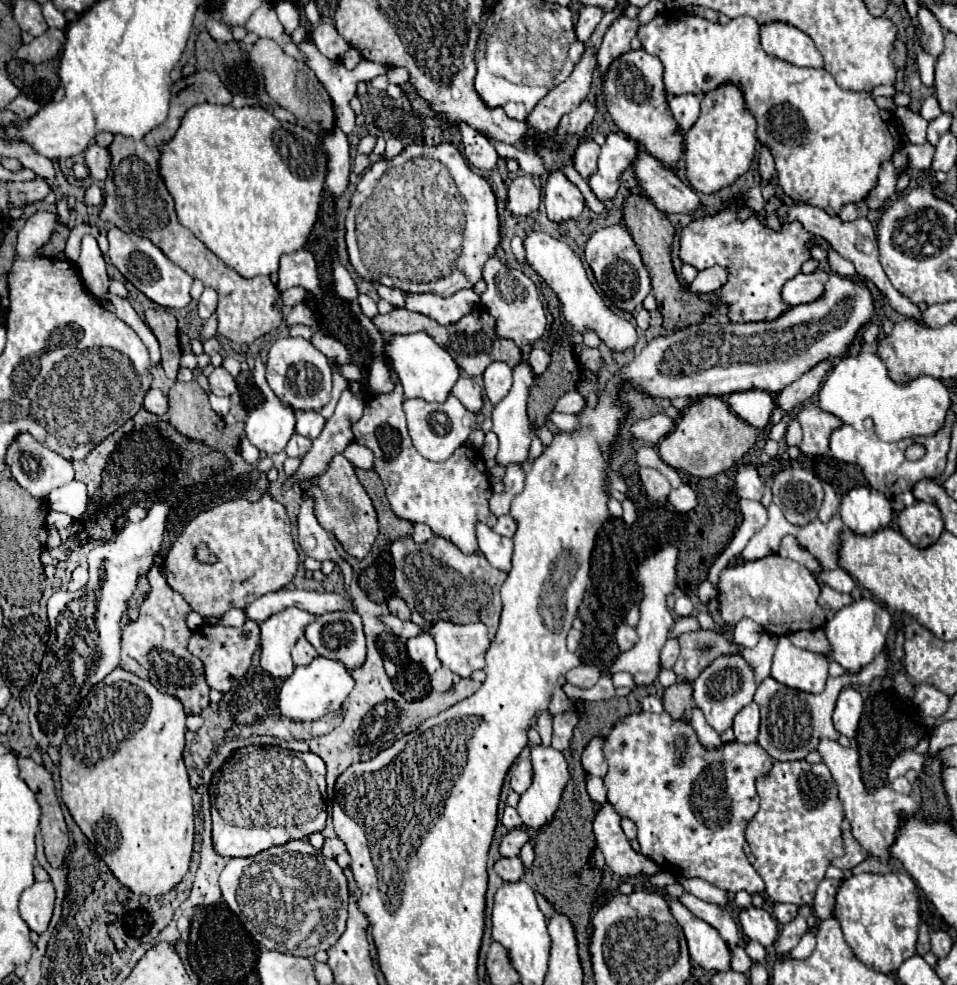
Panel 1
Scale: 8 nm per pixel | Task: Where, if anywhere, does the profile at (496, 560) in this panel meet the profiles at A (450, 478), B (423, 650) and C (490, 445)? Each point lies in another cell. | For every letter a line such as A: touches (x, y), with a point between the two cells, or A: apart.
A: touches (475, 531)
B: apart
C: apart

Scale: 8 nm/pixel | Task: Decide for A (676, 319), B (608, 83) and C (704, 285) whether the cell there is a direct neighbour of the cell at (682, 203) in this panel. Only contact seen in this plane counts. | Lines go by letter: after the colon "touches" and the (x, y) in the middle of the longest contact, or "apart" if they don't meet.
A: touches (652, 201)
B: touches (656, 158)
C: apart

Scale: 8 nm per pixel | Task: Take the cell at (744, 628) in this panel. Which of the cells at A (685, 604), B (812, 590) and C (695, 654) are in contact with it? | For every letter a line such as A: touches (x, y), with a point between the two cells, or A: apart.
A: apart
B: touches (748, 618)
C: touches (732, 642)

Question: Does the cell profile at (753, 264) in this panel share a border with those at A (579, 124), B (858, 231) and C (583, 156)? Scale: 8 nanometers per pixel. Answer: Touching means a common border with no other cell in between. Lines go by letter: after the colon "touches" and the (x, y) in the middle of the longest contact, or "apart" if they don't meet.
A: apart
B: touches (801, 225)
C: apart

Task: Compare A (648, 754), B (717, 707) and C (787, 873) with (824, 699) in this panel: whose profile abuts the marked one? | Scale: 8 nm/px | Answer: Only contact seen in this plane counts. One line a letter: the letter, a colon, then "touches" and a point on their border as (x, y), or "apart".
A: touches (765, 751)
B: touches (755, 692)
C: touches (789, 760)

